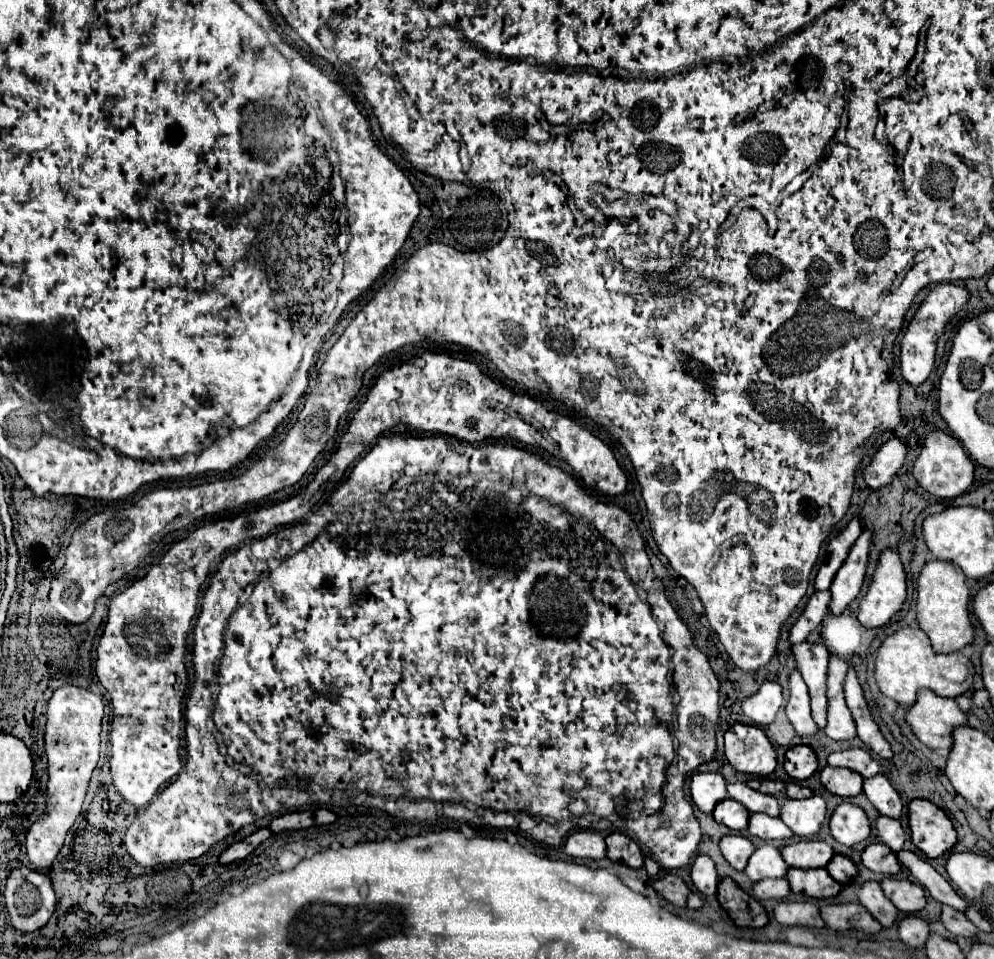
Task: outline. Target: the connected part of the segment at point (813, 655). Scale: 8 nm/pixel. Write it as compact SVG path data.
M802 642L792 648L798 672L802 674L810 698L812 698L812 718L820 728L826 726L826 712L828 712L828 698L826 698L826 674L828 674L828 660L830 652L822 644Z

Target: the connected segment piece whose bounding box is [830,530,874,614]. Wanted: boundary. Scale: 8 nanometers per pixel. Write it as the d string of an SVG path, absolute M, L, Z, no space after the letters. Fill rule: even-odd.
M864 530L856 544L850 550L848 562L840 568L840 574L836 574L830 592L832 592L832 614L842 614L846 606L860 594L864 576L866 576L866 566L868 566L868 556L870 556L870 544L872 544L872 530Z

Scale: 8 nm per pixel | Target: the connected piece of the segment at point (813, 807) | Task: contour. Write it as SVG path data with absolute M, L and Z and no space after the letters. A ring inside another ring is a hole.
M812 796L804 800L786 800L780 818L790 826L790 830L796 836L810 838L820 830L826 818L826 802L822 796Z

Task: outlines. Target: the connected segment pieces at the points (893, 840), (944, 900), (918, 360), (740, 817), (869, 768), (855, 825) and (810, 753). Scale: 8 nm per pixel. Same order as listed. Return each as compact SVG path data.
M880 816L878 822L876 822L876 828L878 828L878 838L884 844L888 844L894 852L902 850L906 834L902 830L900 820L894 820L894 818L888 818L888 816Z
M904 850L898 854L898 858L918 878L918 882L930 892L930 896L936 902L952 906L960 912L964 912L968 908L968 902L964 898L960 898L958 892L950 886L950 882L944 876L940 876L926 860L916 856L914 852L904 852Z
M940 284L936 286L926 300L922 302L922 306L918 308L916 316L912 318L908 332L904 334L902 340L902 354L900 354L900 368L902 368L902 376L912 384L912 386L920 386L932 372L934 368L934 358L936 358L936 342L938 336L944 332L948 320L952 316L956 316L970 300L970 292L964 286L956 286L956 284Z
M726 798L716 806L714 818L716 818L716 822L728 826L730 830L744 830L748 826L750 812L744 810L744 806L740 806L740 802Z
M860 748L832 752L828 756L828 764L830 766L838 766L838 768L854 770L854 772L862 774L864 778L872 778L874 774L880 772L880 764L872 758L872 754L866 752L866 750L860 750Z
M840 804L830 818L830 832L836 842L854 846L858 842L864 842L870 836L872 828L862 808L854 804Z
M792 746L784 760L786 772L796 780L810 778L818 768L818 758L810 746Z

